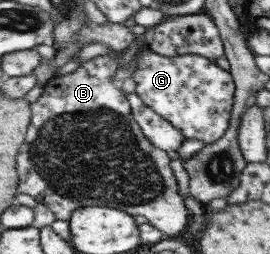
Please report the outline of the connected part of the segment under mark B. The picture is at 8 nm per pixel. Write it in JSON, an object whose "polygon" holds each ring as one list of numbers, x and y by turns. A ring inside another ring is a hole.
{"polygon":[[105,54,81,63,70,73,52,75,46,82,41,96,31,104,32,125,17,160,19,192,46,205,58,220,69,222,73,212,81,207,113,207,129,211,129,215,143,215,164,236,177,237,187,231,191,212,179,193,179,183,171,169,171,157,144,134,125,92,111,80,119,67,117,55]]}

